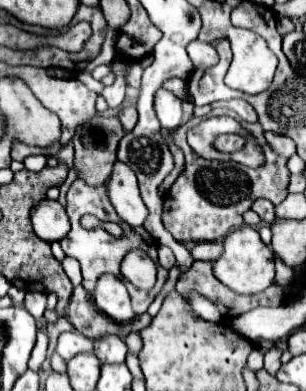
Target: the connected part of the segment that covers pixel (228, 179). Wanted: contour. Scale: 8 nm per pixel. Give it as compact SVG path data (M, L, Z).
M194 121L180 125L176 131L162 129L164 139L172 139L184 153L186 167L180 173L180 177L174 181L170 191L164 197L164 213L162 223L172 233L172 237L180 243L184 241L214 241L224 237L232 227L242 225L242 213L250 209L250 205L264 197L278 205L288 193L288 179L290 173L286 169L286 159L278 157L266 143L262 143L264 149L264 165L260 169L252 169L234 161L208 161L204 157L196 157L192 149L186 143L186 131L192 127Z

